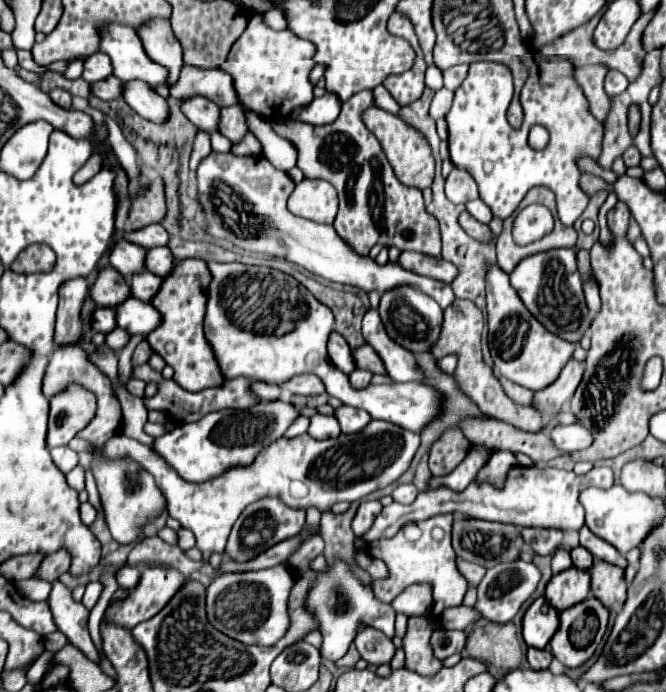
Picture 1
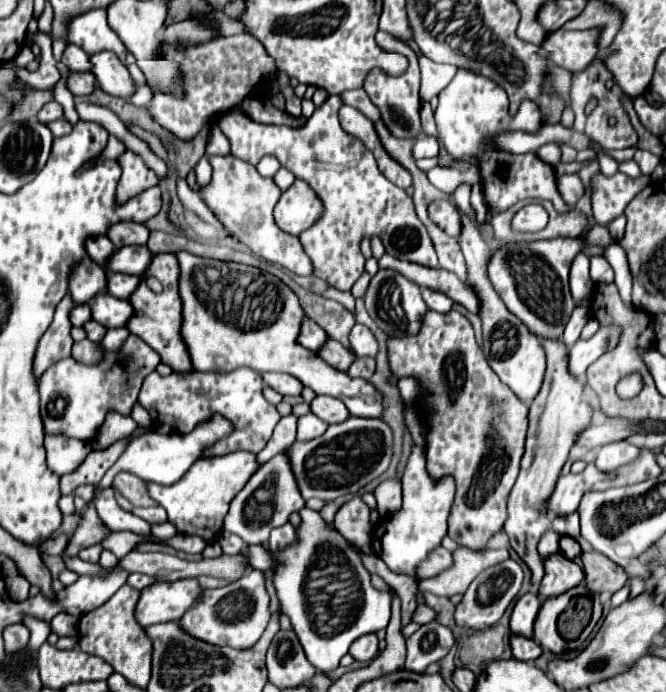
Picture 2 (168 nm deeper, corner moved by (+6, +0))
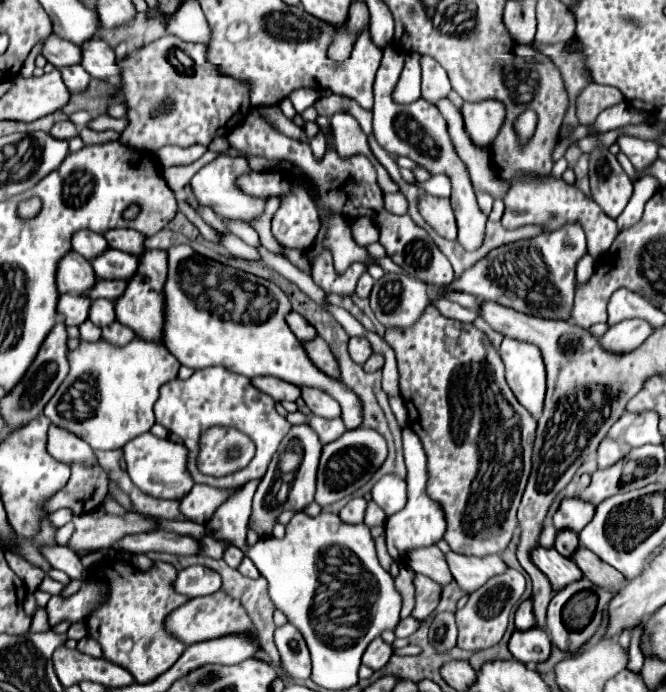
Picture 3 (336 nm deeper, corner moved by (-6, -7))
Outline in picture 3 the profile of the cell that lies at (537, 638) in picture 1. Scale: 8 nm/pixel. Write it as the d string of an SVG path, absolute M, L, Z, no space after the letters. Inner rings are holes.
M524 600L520 602L518 610L516 610L516 616L514 616L514 624L518 630L528 630L532 626L536 626L536 620L532 616L532 600Z

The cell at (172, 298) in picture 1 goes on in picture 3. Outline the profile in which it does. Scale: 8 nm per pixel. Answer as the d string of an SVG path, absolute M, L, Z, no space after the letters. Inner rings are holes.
M144 250L140 256L140 264L136 276L128 280L128 288L120 300L114 300L116 320L130 326L136 336L144 340L162 342L162 324L164 324L164 282L166 282L166 252L164 250Z

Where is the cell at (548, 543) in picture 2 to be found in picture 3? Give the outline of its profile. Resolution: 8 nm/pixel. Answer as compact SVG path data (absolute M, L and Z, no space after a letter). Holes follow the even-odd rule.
M544 522L544 528L540 532L540 546L542 548L552 548L556 534L558 534L558 530L552 526L552 522Z

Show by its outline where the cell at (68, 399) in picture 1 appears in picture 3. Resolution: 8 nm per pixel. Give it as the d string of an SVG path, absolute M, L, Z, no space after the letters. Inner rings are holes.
M134 338L124 346L110 342L80 340L76 350L68 352L70 372L58 392L46 404L44 414L52 424L80 436L94 450L116 450L128 440L154 426L152 406L158 400L160 386L174 380L180 362L160 344Z

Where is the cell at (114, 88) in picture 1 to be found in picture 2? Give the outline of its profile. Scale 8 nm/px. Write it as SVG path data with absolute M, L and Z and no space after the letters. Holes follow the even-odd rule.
M72 73L68 79L68 89L74 95L90 95L96 87L96 77L92 73Z

